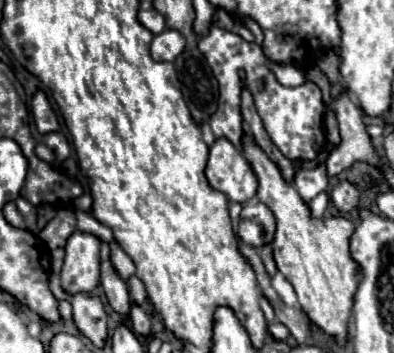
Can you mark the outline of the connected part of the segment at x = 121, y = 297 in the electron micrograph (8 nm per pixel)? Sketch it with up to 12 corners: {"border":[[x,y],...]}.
{"border":[[110,260],[100,266],[100,284],[110,306],[128,316],[130,294]]}

